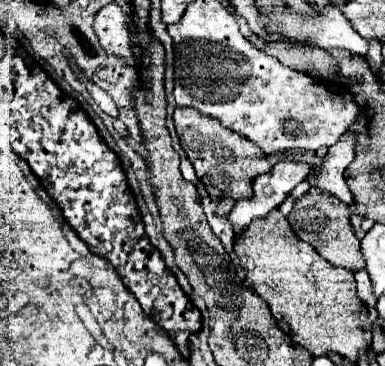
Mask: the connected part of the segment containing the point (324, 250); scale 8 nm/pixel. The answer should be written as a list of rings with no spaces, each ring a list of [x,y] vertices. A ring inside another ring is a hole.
[[[310,188],[304,196],[300,196],[294,202],[294,208],[288,216],[288,222],[294,230],[294,234],[312,244],[316,248],[316,252],[326,258],[332,266],[342,266],[350,272],[358,272],[362,270],[364,264],[364,256],[360,252],[360,240],[356,238],[352,224],[350,224],[350,208],[342,202],[338,202],[334,196],[320,192],[316,188]]]

